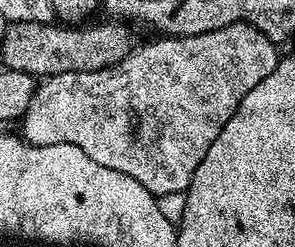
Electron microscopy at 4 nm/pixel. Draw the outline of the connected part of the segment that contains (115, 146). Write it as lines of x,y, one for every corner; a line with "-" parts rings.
248,23
226,25
201,35
156,37
145,47
137,46
131,55
113,67
90,73
58,73
49,75
37,86
18,131
24,142
42,145
74,145
94,157
106,169
118,169
126,177
134,177
138,185
157,197
166,193
187,192
194,169
206,157
206,149
214,145
222,125
240,108
242,97
270,73
278,58
277,44
271,43
256,27

